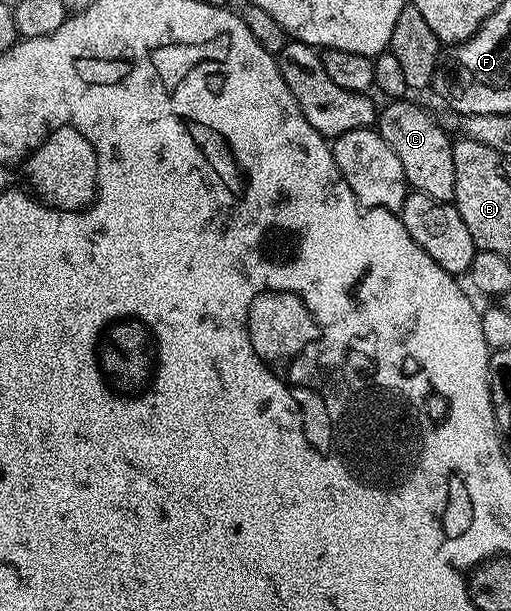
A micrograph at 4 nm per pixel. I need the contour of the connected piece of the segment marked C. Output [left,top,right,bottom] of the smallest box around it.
[375,97,455,203]

